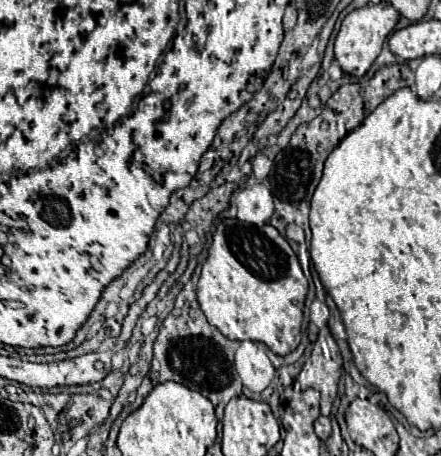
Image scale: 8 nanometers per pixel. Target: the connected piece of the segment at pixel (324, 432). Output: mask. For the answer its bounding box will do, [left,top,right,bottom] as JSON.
[314,416,332,440]

